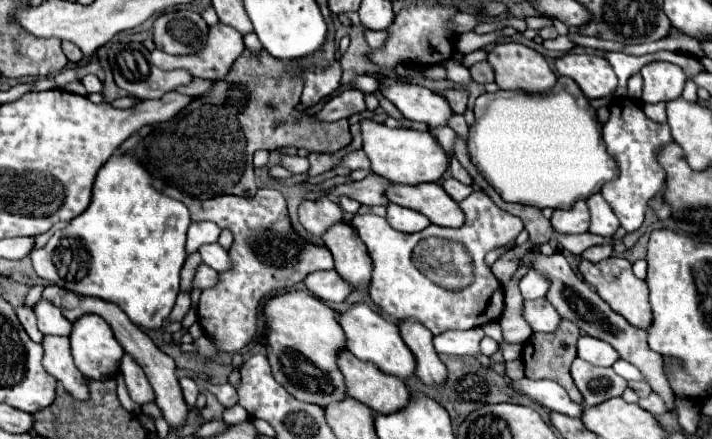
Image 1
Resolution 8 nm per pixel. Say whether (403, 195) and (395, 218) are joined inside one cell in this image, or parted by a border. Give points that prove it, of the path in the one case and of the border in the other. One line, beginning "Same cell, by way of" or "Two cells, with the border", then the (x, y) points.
Two cells, with the border (388, 203), (399, 204), (399, 206), (416, 210), (427, 216), (431, 224)

